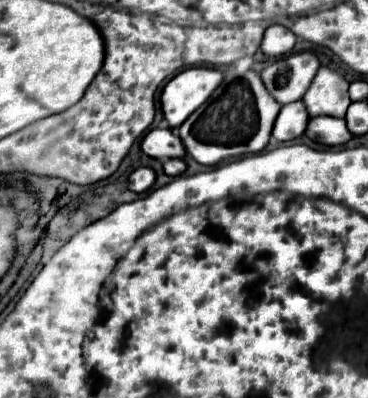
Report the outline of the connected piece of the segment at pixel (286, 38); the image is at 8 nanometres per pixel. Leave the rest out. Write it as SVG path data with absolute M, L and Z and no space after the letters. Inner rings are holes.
M270 26L264 32L264 40L262 40L260 50L266 56L282 56L294 48L294 42L296 42L296 36L292 30L284 28L284 26Z

